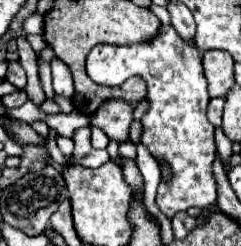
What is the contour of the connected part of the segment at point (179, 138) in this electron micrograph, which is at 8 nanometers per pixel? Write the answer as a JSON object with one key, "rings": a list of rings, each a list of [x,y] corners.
{"rings":[[[161,24],[157,36],[147,42],[137,42],[131,46],[111,46],[99,44],[87,56],[87,74],[95,84],[101,86],[119,86],[131,76],[139,76],[147,84],[147,100],[149,108],[141,118],[141,144],[153,154],[157,162],[165,162],[171,168],[171,178],[161,180],[157,190],[157,206],[167,216],[173,218],[177,212],[183,212],[191,206],[207,208],[217,200],[217,184],[213,180],[213,160],[215,160],[215,140],[213,140],[213,124],[205,116],[205,108],[209,104],[207,80],[203,76],[201,52],[193,42],[185,42],[171,24]]]}

